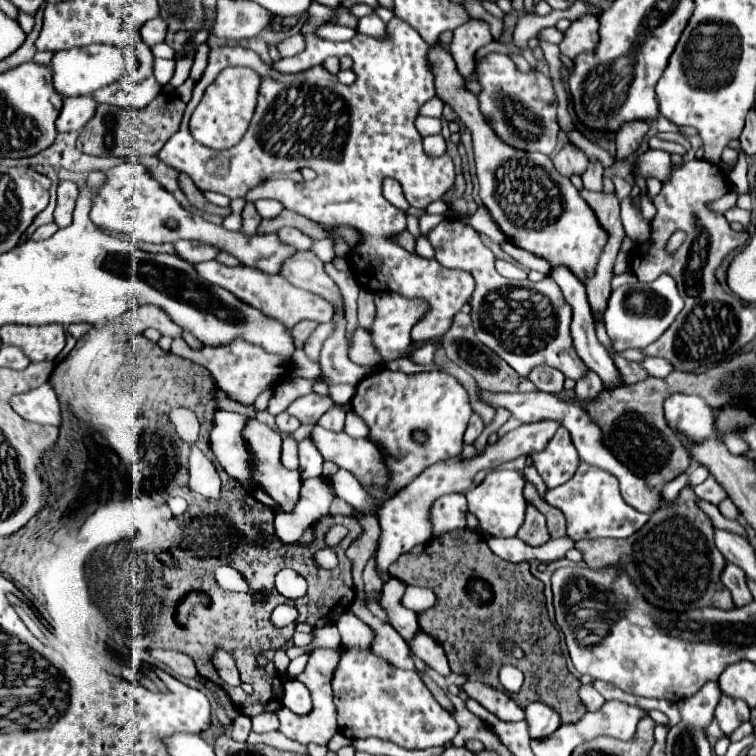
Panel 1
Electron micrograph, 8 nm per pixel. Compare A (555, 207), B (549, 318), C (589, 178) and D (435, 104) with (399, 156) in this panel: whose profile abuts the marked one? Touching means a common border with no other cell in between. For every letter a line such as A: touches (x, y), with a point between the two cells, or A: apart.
A: touches (431, 70)
B: touches (459, 269)
C: apart
D: touches (424, 103)

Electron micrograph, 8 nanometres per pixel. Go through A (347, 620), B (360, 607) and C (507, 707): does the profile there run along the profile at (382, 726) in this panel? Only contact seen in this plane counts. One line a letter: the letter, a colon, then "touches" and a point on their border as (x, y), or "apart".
A: touches (355, 647)
B: touches (390, 661)
C: apart

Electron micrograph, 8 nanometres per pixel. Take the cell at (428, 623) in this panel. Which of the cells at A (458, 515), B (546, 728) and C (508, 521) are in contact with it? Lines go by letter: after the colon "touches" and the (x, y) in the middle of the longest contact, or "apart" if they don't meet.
A: touches (449, 532)
B: touches (547, 705)
C: touches (481, 533)

